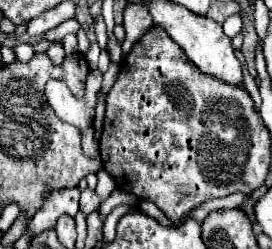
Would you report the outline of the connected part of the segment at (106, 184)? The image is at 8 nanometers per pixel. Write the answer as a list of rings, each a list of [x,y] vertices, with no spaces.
[[[100,170],[98,174],[98,186],[96,186],[96,194],[98,194],[98,198],[100,198],[100,202],[104,202],[110,194],[112,194],[112,190],[116,188],[116,182],[106,174],[106,170]]]

